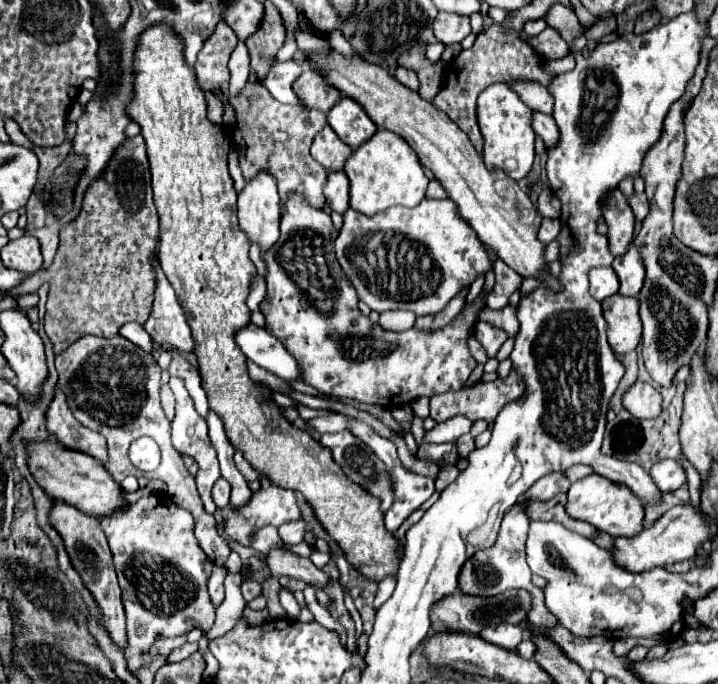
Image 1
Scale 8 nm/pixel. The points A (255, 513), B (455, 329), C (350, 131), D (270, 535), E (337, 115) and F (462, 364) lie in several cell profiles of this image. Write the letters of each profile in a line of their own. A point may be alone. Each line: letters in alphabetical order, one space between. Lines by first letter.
A
B F
C E
D

